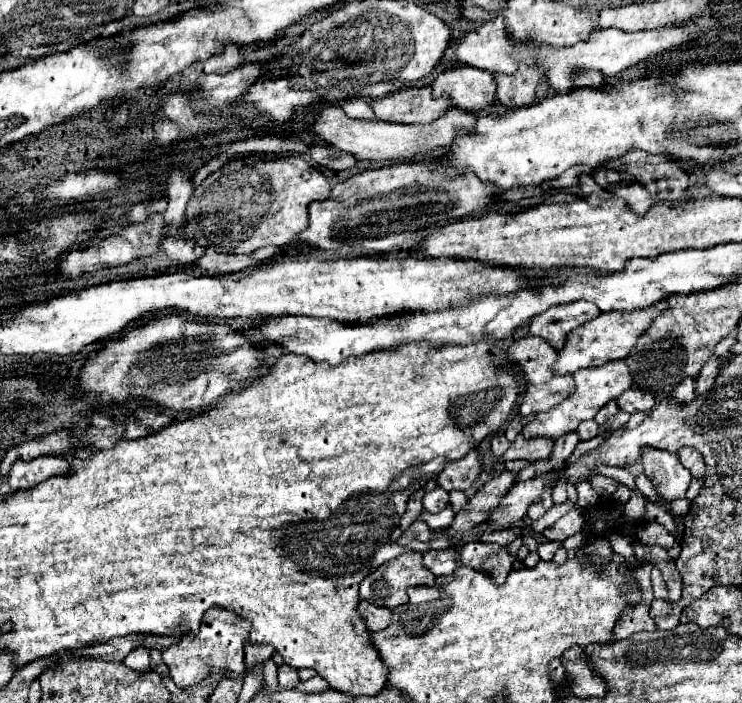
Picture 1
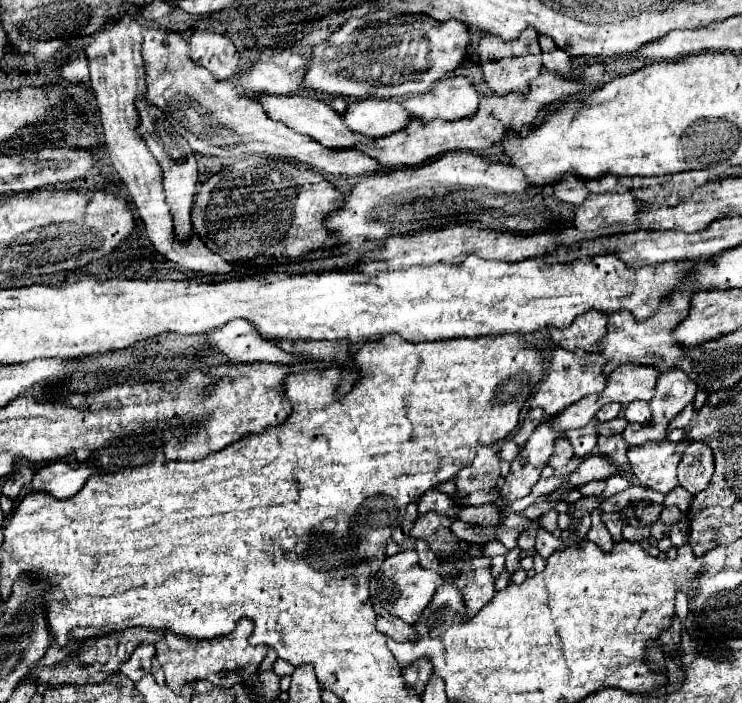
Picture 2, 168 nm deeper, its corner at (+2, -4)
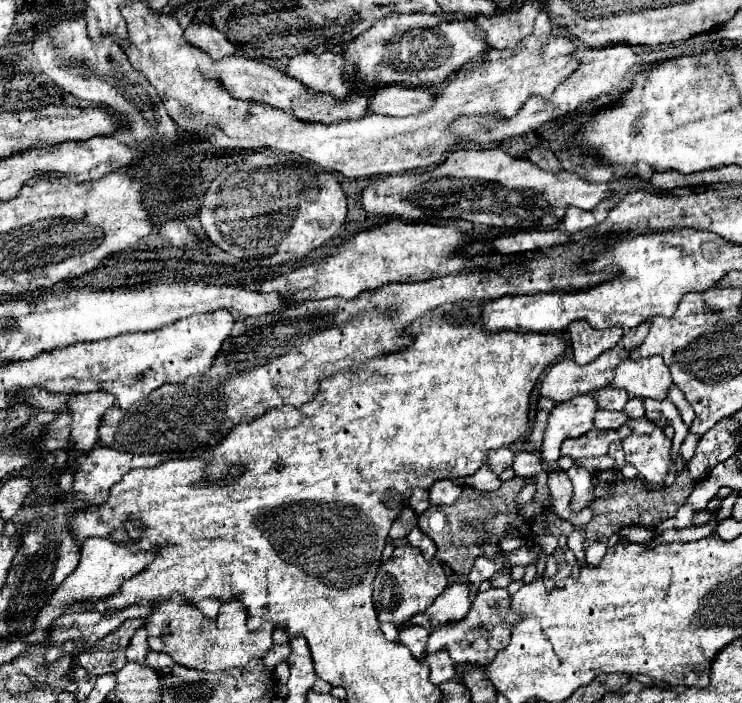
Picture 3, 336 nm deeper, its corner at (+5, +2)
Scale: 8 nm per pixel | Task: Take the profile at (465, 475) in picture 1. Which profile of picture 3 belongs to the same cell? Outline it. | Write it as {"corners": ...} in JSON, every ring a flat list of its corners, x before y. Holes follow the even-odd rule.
{"corners":[[504,447,504,449,498,449,498,451,488,453,488,465,492,465,492,471,494,471,496,475,500,475,504,469,512,467,514,457,516,457,516,453,514,453,512,449]]}

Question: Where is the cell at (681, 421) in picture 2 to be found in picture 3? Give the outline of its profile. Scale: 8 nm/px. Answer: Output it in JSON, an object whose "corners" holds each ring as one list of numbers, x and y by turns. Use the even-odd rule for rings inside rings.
{"corners":[[642,417,642,419,632,419,628,425,622,425,620,429,618,429,618,435,620,435,620,439,624,439,626,435,630,435,630,433,648,433,648,431,652,431,654,427,648,423,648,419,646,417]]}

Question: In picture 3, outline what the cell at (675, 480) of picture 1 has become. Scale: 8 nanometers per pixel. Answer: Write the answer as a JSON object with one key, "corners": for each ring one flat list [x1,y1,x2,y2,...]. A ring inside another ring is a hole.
{"corners":[[656,427,652,433,646,435,630,433,622,441,622,445,626,453,626,463,636,467,646,483,654,487,664,483,668,473,672,441,664,435,660,427]]}

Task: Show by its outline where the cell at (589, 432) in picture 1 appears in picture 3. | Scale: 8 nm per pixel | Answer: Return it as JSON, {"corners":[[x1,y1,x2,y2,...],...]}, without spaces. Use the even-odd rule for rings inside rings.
{"corners":[[630,399,630,401,626,403,624,411,630,413,632,419,636,419,636,417,644,417,644,413,646,413,646,411,644,411,644,399]]}

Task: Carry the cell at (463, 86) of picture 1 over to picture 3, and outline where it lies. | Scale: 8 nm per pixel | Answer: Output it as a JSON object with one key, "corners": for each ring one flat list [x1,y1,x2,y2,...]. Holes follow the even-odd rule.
{"corners":[[388,85,374,91,368,111,402,117,402,115,416,115,428,109,428,105,432,105,432,93,426,93,424,89]]}

